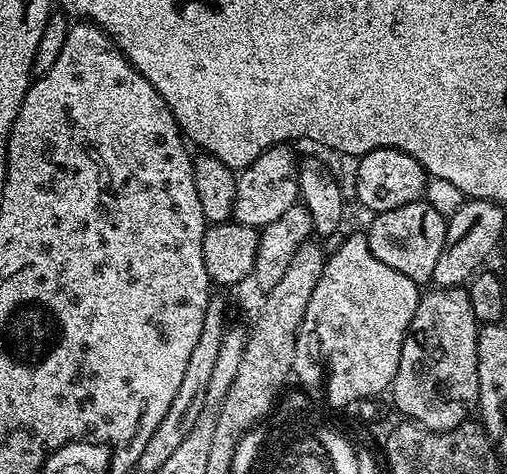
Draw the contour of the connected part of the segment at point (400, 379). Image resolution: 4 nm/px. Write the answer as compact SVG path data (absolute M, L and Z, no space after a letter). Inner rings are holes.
M433 288L430 294L422 293L417 299L415 316L409 325L407 336L403 340L403 348L399 356L399 368L395 372L395 380L391 387L393 402L402 410L406 419L418 422L420 426L425 426L429 430L450 430L455 428L463 421L470 417L469 409L472 411L477 405L477 350L476 350L476 332L479 328L477 317L473 314L469 291L465 288L438 289Z

